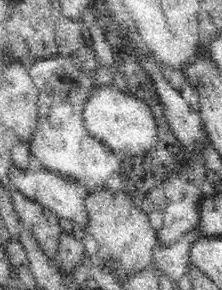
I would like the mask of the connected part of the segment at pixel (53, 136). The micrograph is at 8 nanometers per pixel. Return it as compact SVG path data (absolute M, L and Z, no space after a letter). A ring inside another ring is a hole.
M88 47L80 48L71 58L56 54L34 65L27 70L39 91L39 126L36 135L28 140L29 154L50 173L65 182L80 185L89 192L87 197L100 195L108 190L108 180L119 173L121 159L109 152L84 133L80 125L80 113L84 109L84 97L88 87L95 85L92 72L96 65L94 51Z

